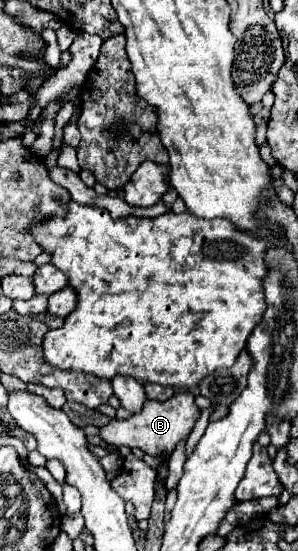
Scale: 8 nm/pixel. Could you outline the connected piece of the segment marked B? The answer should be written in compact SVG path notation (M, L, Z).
M176 392L170 400L158 402L158 400L146 400L140 414L130 416L128 420L112 420L104 428L100 428L100 436L114 446L130 446L130 448L142 448L150 456L170 456L178 442L186 440L192 432L196 420L200 418L200 408L194 404L192 392Z

